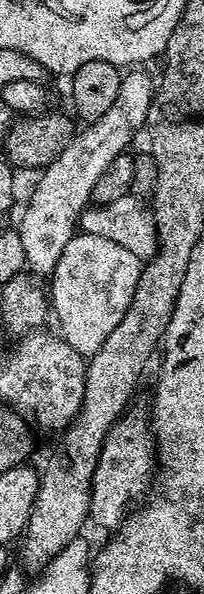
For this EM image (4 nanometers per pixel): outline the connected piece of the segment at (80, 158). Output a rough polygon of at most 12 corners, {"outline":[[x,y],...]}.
{"outline":[[139,67],[101,119],[38,174],[17,222],[27,269],[50,275],[93,183],[147,124]]}

